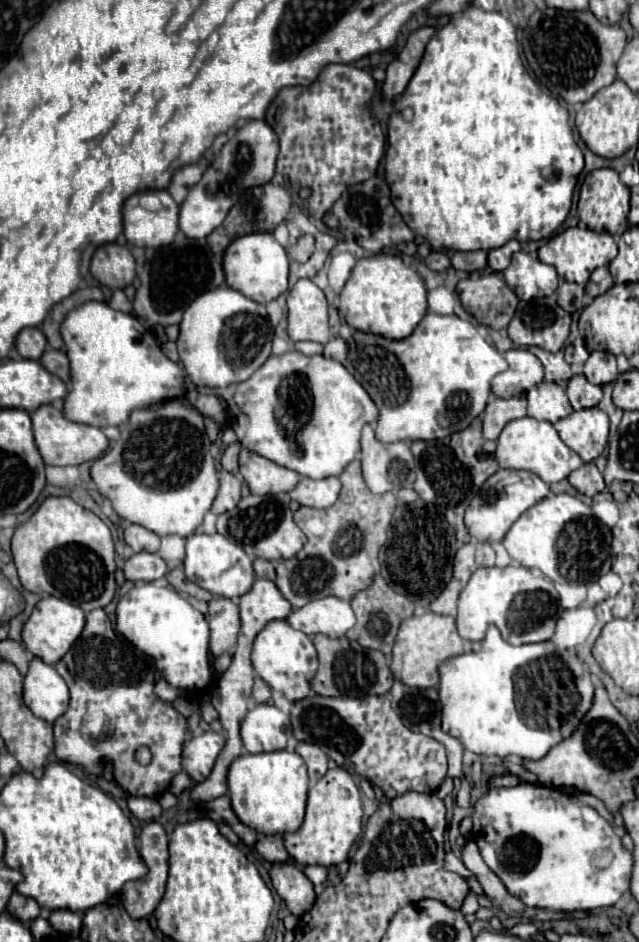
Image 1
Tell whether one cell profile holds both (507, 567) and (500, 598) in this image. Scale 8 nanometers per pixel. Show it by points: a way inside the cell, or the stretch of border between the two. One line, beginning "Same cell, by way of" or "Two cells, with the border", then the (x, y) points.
Same cell, by way of (506, 584)

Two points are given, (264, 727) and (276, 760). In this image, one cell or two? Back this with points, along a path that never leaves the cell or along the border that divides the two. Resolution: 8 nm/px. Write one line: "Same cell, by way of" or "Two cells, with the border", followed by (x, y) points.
Two cells, with the border (256, 753), (279, 751), (280, 749), (288, 748)

